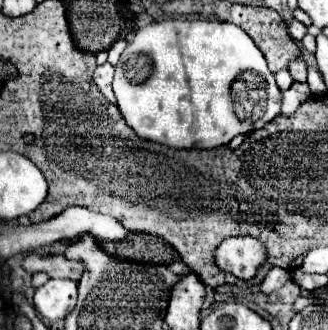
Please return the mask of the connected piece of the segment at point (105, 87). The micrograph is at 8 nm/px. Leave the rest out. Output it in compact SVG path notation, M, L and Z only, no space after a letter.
M103 63L95 69L93 73L93 83L97 85L97 89L111 101L115 103L115 97L113 97L113 91L111 91L111 79L113 79L113 67L109 63Z

